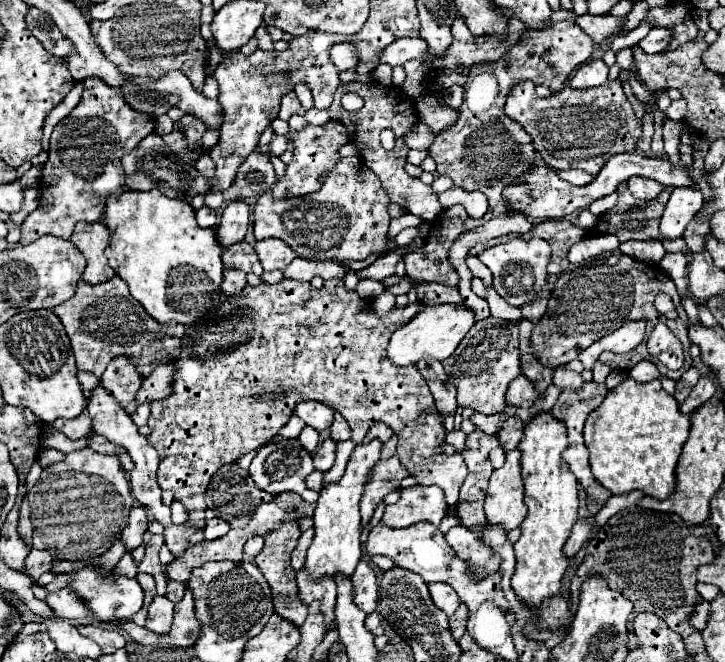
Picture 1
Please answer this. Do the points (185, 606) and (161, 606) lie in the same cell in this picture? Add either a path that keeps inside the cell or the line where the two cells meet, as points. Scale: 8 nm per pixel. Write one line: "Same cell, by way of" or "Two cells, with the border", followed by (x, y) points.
Two cells, with the border (145, 627), (149, 630), (149, 633), (165, 634), (171, 628), (174, 617), (175, 605)

